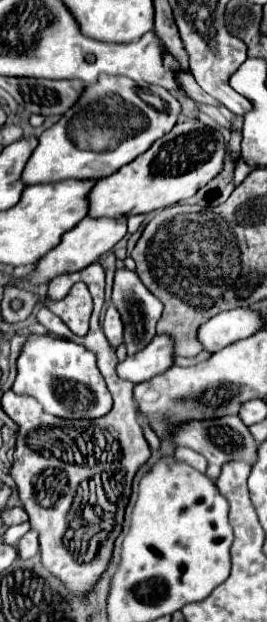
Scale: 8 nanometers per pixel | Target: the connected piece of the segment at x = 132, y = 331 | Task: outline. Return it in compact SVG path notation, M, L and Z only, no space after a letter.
M126 268L116 270L114 276L114 292L112 292L114 306L118 308L122 322L124 322L124 342L128 344L128 354L134 354L142 350L156 334L156 322L162 314L162 302L150 294L150 290L144 288L136 272L130 272Z

